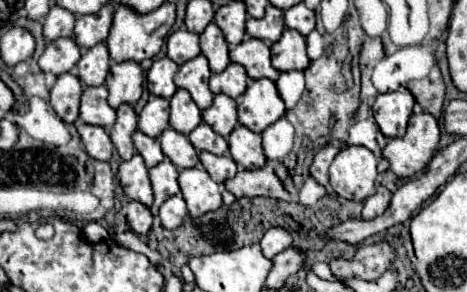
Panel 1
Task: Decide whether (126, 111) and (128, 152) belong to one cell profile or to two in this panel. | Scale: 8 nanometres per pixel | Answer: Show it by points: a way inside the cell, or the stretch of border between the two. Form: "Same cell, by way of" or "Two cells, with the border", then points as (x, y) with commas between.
Same cell, by way of (126, 131)

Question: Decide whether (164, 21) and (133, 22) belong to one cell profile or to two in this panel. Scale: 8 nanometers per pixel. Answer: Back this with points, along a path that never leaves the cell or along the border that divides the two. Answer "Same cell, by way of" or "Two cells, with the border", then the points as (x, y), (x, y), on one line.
Same cell, by way of (149, 19)

